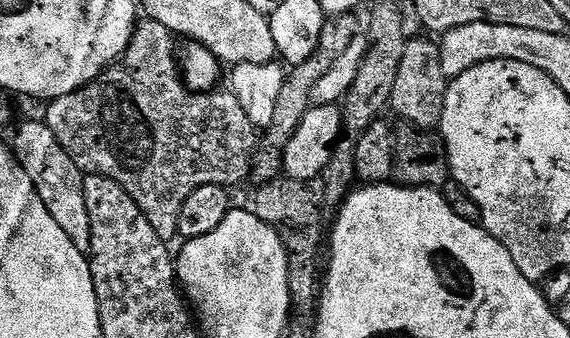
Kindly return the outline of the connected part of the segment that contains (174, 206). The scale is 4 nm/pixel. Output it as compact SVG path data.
M151 19L141 20L136 26L136 34L133 35L128 49L120 59L114 62L106 72L93 79L89 85L83 85L81 89L70 95L51 98L47 102L48 117L46 116L46 123L50 127L50 131L54 131L54 139L58 139L58 143L62 143L66 155L70 155L70 159L74 159L74 163L80 168L81 173L85 175L97 173L106 179L114 179L114 183L123 187L130 195L130 199L134 199L134 203L138 203L138 207L142 211L142 215L146 215L150 227L154 227L154 231L158 231L158 235L166 243L172 243L174 239L177 240L178 221L179 216L182 215L182 205L186 203L186 199L190 199L190 195L194 195L194 191L198 191L198 187L203 185L233 187L232 185L240 185L244 180L246 182L249 180L258 144L258 130L256 126L250 123L249 116L242 109L242 103L238 103L238 99L232 92L193 93L185 85L180 72L176 41L178 42L177 34L171 33L166 27L162 27L162 23Z

